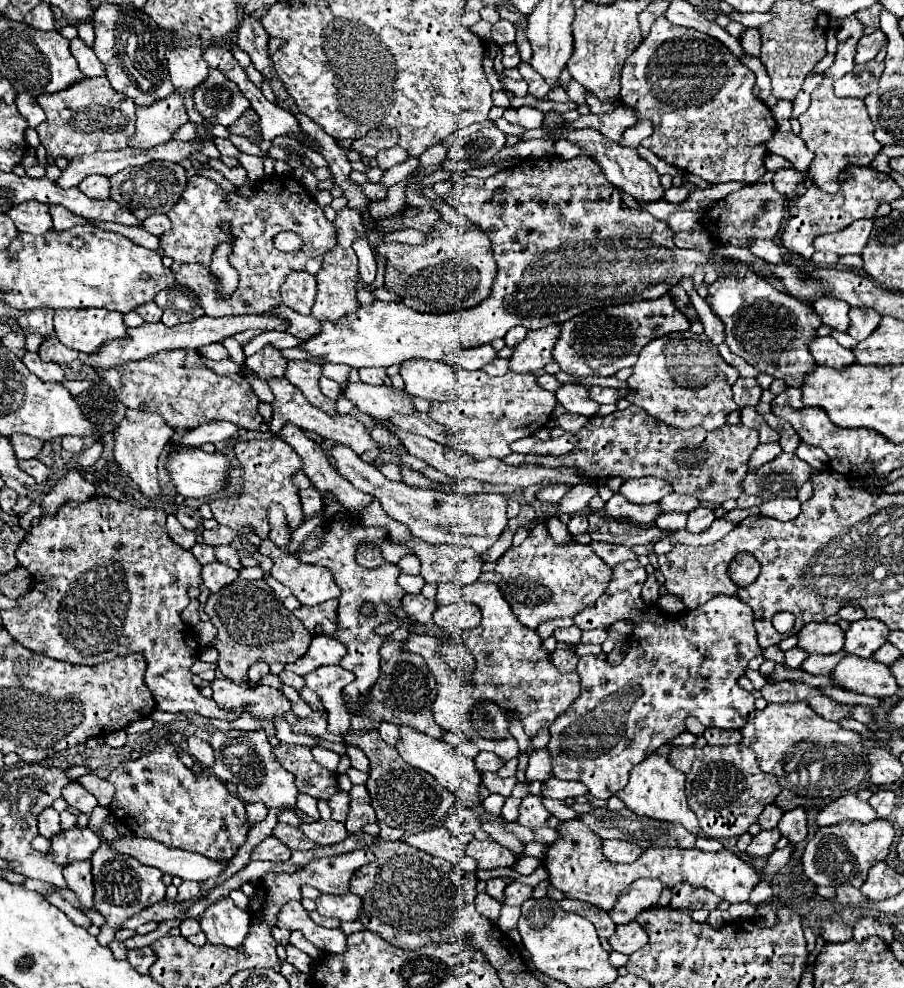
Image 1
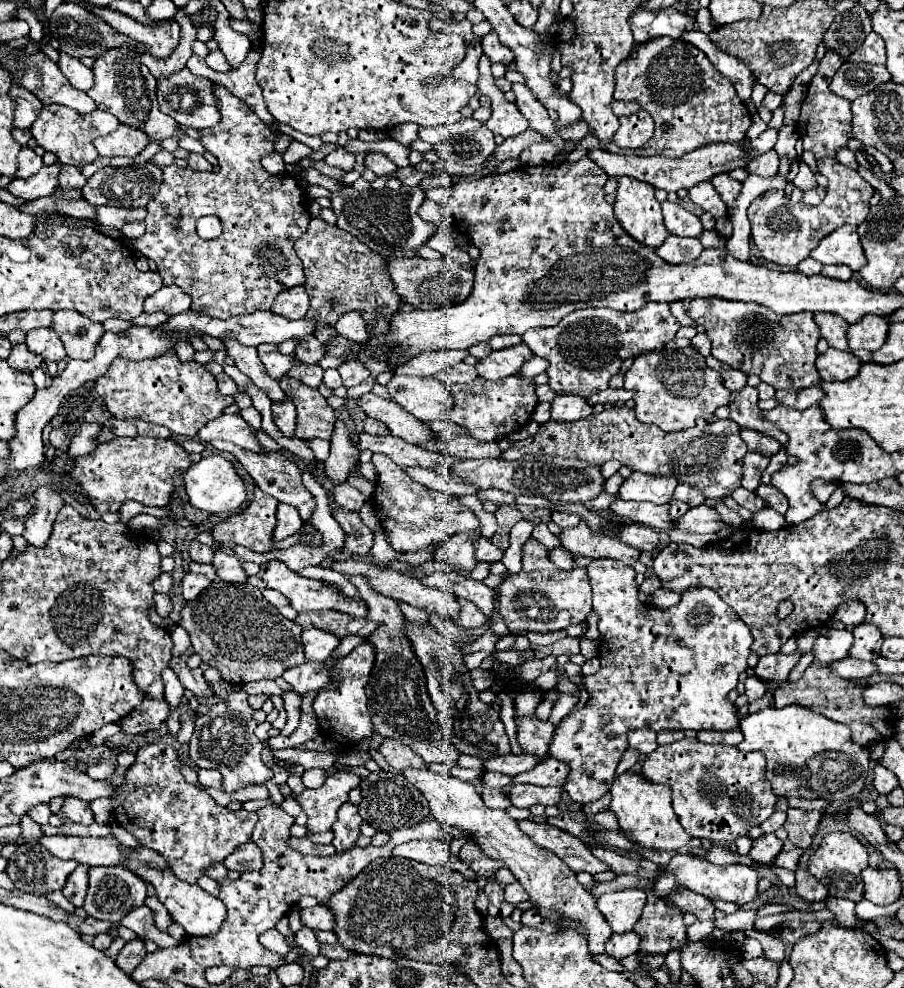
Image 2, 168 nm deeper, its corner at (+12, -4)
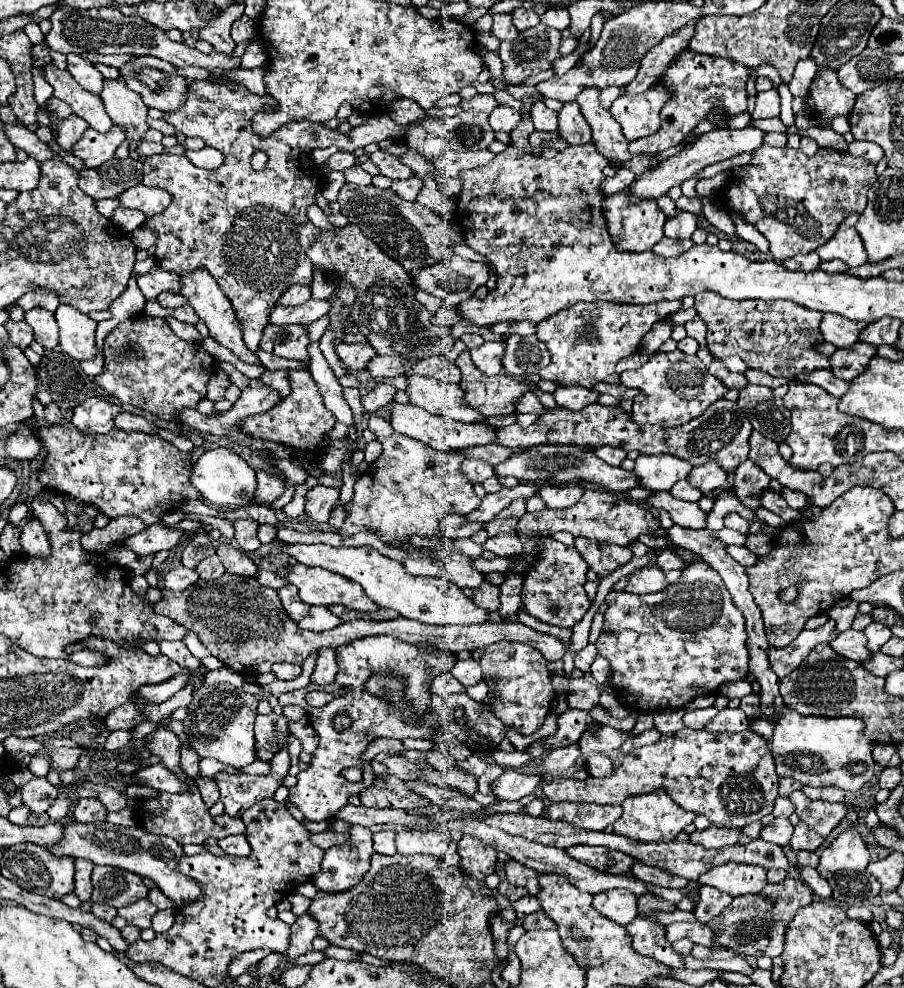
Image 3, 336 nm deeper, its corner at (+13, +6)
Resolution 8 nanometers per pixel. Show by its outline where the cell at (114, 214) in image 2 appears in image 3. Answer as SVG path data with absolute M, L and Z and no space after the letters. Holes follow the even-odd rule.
M139 184L137 188L129 188L119 196L119 204L125 208L137 208L145 216L155 216L169 206L171 196L161 188L147 188Z

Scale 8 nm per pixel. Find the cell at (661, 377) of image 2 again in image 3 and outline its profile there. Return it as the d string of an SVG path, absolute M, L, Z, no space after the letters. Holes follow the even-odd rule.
M657 352L641 368L627 370L621 374L621 384L641 390L633 400L633 418L637 424L657 424L663 428L681 426L697 416L701 416L707 406L723 398L729 388L719 382L707 368L701 366L697 358L675 352Z

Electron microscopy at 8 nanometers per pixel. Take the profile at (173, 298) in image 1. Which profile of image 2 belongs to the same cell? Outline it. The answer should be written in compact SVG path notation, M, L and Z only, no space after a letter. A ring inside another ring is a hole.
M162 286L156 294L148 296L144 302L146 312L166 312L170 316L190 310L190 296L178 286Z

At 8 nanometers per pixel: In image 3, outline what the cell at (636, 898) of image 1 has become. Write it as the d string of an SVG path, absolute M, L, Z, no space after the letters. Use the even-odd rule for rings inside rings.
M613 888L595 894L593 908L613 922L627 926L637 916L637 896L625 888Z

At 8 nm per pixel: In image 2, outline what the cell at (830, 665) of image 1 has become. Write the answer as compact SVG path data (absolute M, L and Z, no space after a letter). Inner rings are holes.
M854 658L834 662L830 664L830 670L842 678L868 678L878 672L878 668L874 668L874 662L864 662L864 660L854 660Z

